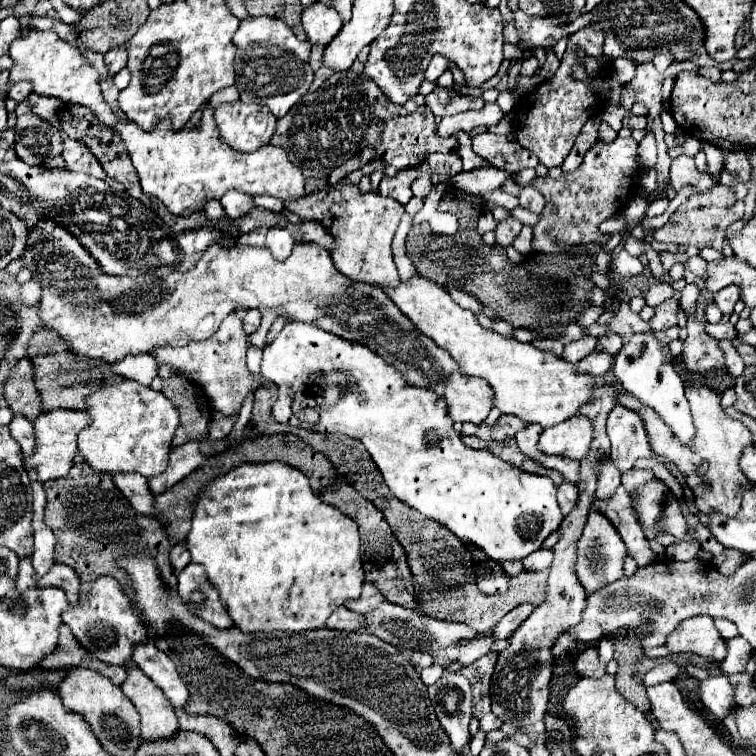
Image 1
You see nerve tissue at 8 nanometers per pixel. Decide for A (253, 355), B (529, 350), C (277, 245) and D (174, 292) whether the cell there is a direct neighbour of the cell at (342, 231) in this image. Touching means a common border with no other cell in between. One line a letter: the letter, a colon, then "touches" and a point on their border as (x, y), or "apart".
A: apart
B: touches (393, 287)
C: apart
D: touches (350, 278)

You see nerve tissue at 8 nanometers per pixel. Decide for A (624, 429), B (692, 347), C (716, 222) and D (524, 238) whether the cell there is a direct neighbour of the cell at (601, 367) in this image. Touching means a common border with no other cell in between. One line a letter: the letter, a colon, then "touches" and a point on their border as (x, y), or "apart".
A: apart
B: apart
C: apart
D: apart

